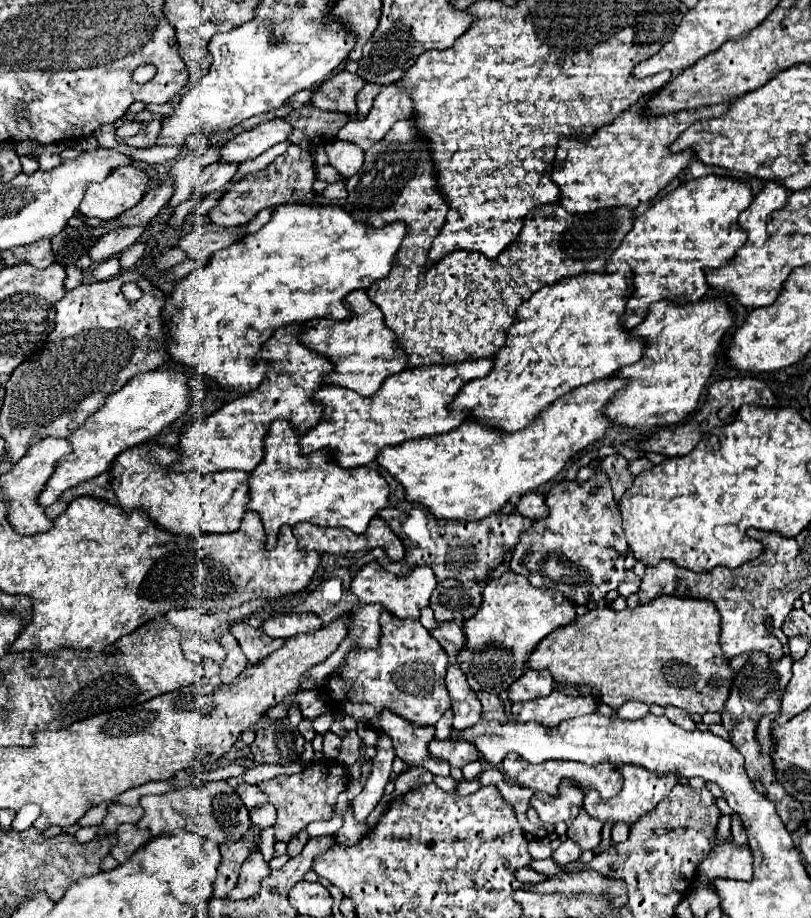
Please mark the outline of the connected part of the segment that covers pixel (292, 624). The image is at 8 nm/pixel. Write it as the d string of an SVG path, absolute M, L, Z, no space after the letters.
M282 614L268 618L262 624L262 632L268 638L292 638L300 632L316 632L322 628L322 620L316 614Z

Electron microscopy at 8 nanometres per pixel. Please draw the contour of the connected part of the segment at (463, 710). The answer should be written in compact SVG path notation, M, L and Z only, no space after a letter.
M456 664L448 666L446 686L448 686L450 698L452 698L454 728L456 730L472 728L482 716L482 706L480 706L480 702L476 698L476 692L468 686L462 670L456 668Z

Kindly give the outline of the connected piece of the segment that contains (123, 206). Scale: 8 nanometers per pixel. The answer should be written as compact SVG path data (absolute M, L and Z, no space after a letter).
M126 166L124 170L114 170L104 182L88 186L80 212L100 220L118 218L142 200L148 186L150 178L142 168Z

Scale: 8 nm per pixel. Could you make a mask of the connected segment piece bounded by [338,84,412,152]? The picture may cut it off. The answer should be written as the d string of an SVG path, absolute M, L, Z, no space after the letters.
M396 84L382 86L374 100L374 106L366 120L350 120L340 128L338 138L360 146L364 152L382 140L394 122L408 118L412 114L412 102L404 90L396 90Z

